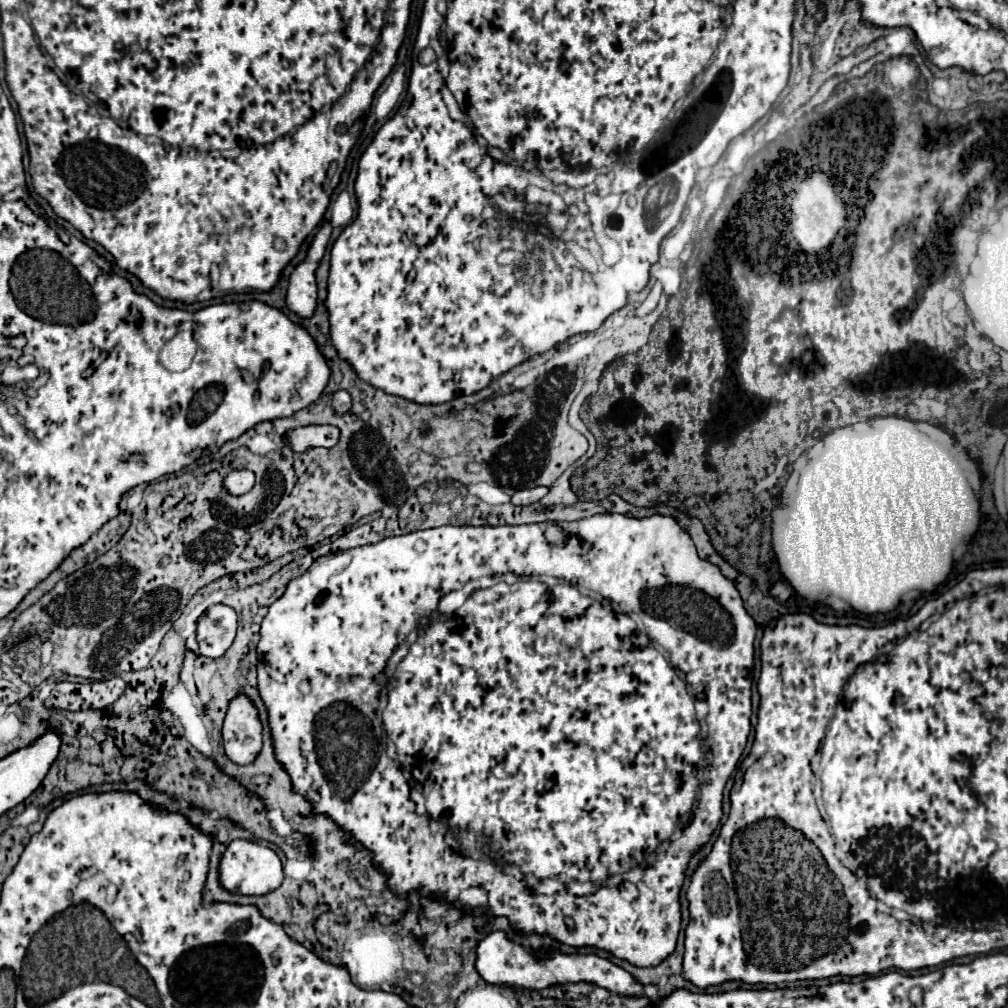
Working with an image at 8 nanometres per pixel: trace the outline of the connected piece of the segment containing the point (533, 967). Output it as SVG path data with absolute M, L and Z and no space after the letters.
M502 931L490 933L484 941L478 945L478 957L476 957L476 967L480 975L488 983L496 985L512 985L512 987L526 987L526 989L544 989L548 985L556 983L578 983L578 981L588 981L598 987L604 987L612 993L626 995L626 997L644 997L646 995L646 985L642 985L638 979L634 979L628 971L622 967L614 965L608 959L602 959L598 955L566 955L560 951L552 951L544 959L536 959L528 949L512 943Z

